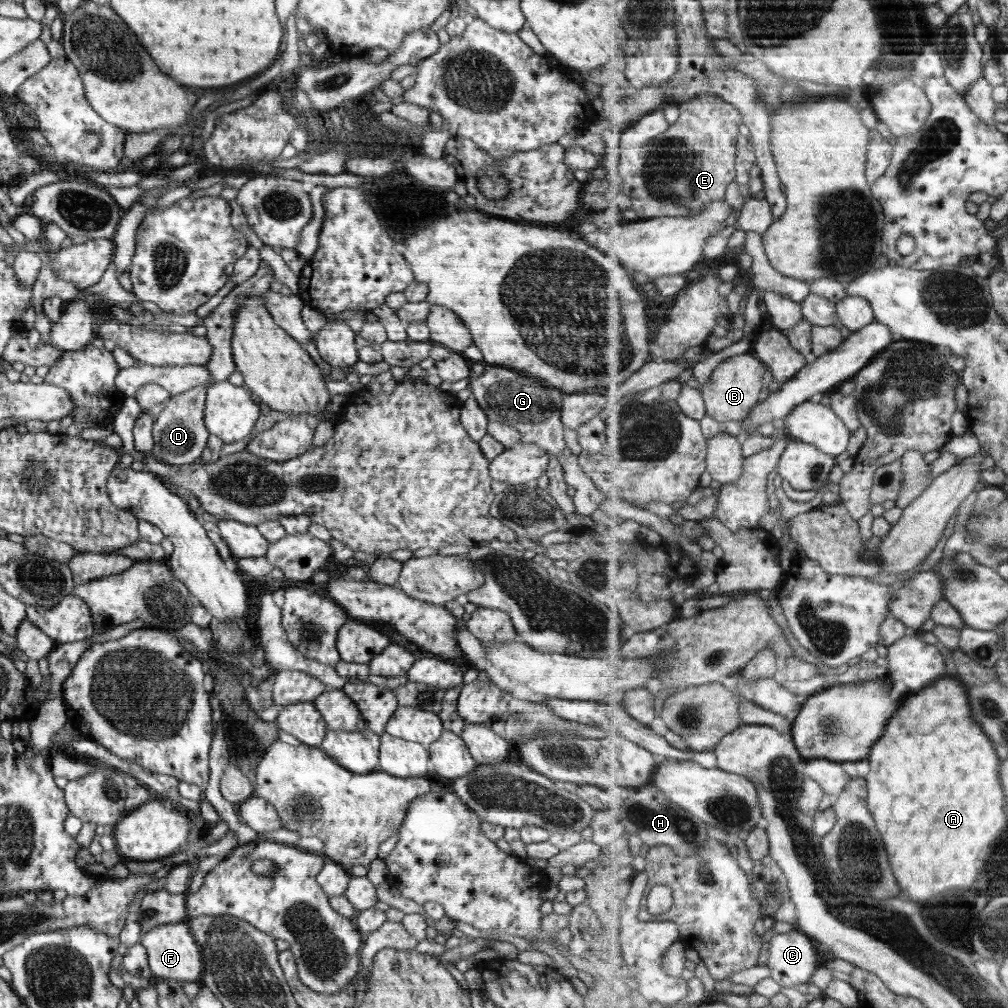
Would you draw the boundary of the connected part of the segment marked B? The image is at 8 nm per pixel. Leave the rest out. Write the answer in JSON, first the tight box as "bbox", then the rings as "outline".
{"bbox":[702,352,769,425],"outline":[[[755,352],[735,355],[720,363],[702,388],[708,403],[709,414],[721,425],[730,420],[744,421],[750,418],[754,409],[765,400],[764,376],[768,372],[768,367],[769,364],[757,354],[755,356]]]}

